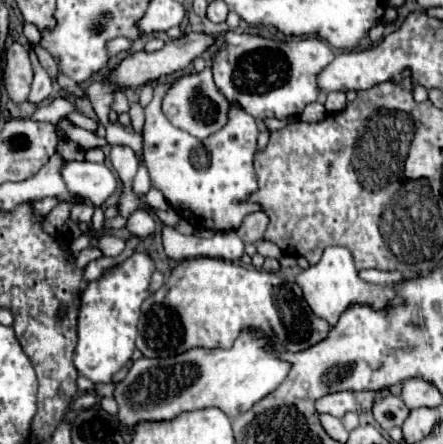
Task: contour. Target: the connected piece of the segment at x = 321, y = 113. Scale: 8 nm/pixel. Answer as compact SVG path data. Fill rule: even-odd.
M319 100L319 102L309 104L299 118L301 118L303 122L321 122L321 120L325 120L325 116L327 116L327 110L325 110L323 102Z

